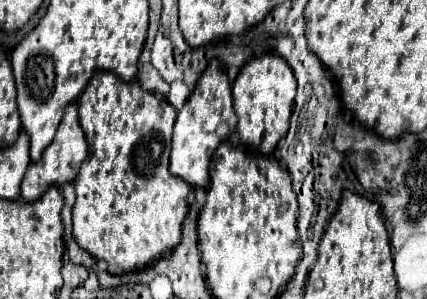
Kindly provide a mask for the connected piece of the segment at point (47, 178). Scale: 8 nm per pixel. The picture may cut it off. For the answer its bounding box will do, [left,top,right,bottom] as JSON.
[21,103,87,201]

